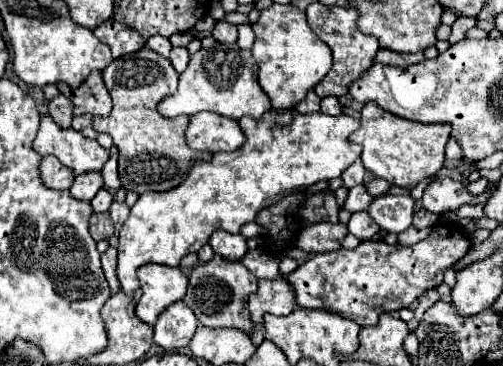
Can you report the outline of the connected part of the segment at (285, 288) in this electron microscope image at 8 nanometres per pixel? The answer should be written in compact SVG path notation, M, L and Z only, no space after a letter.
M282 275L272 281L258 281L258 291L248 297L248 311L254 323L254 329L248 333L252 343L258 347L264 341L264 313L288 315L292 309L294 293L290 293L290 285L286 285Z

